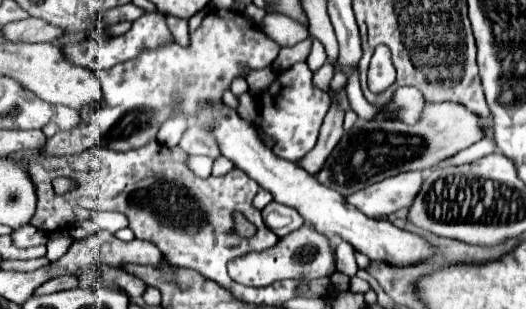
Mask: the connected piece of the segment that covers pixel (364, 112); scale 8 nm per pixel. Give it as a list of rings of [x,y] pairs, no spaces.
[[[358,70],[352,72],[350,80],[348,80],[348,98],[350,98],[350,108],[364,120],[374,120],[378,116],[378,108],[368,104],[366,98],[362,96],[362,90],[360,90],[360,82],[358,82]]]

